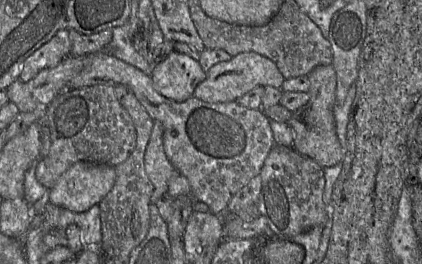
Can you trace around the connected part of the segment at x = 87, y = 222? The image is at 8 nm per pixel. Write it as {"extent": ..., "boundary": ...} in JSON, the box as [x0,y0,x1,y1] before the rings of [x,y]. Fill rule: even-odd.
{"extent":[56,204,102,248],"boundary":[[[98,204],[93,205],[84,212],[73,212],[62,208],[56,229],[65,230],[70,224],[75,224],[79,227],[84,248],[99,247],[102,240],[102,232]]]}

